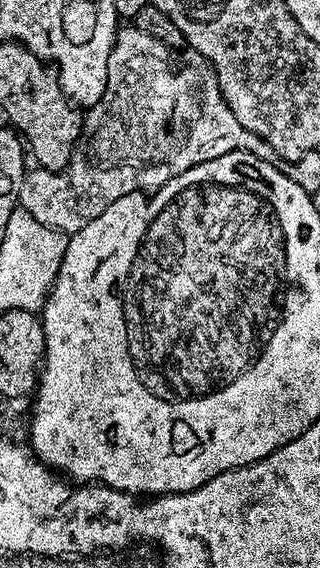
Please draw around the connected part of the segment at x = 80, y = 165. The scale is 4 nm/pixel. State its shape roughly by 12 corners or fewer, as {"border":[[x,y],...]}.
{"border":[[122,27],[62,172],[20,207],[62,234],[191,170],[203,54]]}

